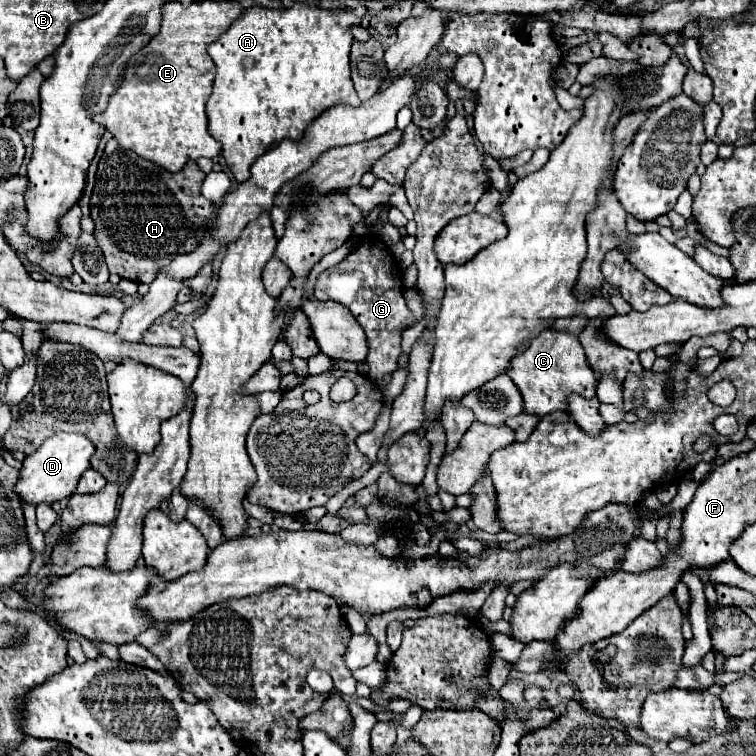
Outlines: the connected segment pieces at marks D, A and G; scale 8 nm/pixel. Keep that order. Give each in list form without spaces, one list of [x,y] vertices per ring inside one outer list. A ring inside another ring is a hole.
[[[55,433],[49,437],[33,455],[27,455],[21,467],[21,481],[17,483],[17,493],[23,501],[31,503],[53,503],[75,493],[81,475],[91,467],[91,457],[95,453],[93,441],[81,433]]]
[[[299,1],[289,9],[265,9],[255,5],[245,9],[243,15],[207,47],[217,67],[213,93],[207,101],[209,133],[221,141],[223,157],[239,183],[249,179],[249,167],[259,155],[275,147],[283,137],[299,139],[307,125],[325,109],[337,103],[361,105],[349,75],[349,49],[353,43],[349,27],[355,23],[361,23],[361,19],[351,11],[335,13]]]
[[[349,253],[343,263],[319,275],[315,285],[315,299],[337,301],[345,305],[359,321],[369,343],[369,361],[365,361],[369,365],[369,379],[379,383],[385,373],[393,373],[397,369],[401,355],[401,333],[409,321],[415,321],[415,315],[405,305],[401,273],[397,271],[397,265],[389,253]],[[385,263],[391,263],[391,267],[385,267]],[[355,279],[361,279],[363,283],[349,283]]]

